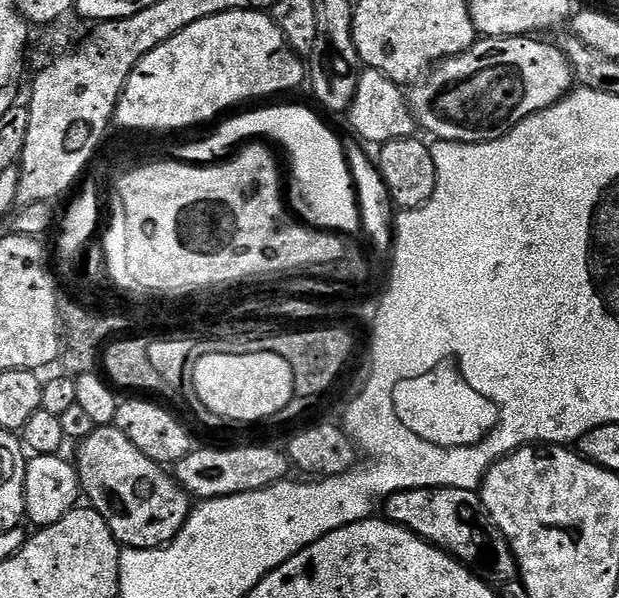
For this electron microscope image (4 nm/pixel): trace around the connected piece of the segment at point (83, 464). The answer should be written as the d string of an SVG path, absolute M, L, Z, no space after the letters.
M96 425L84 439L80 447L80 486L87 502L96 508L97 513L110 525L117 543L124 547L137 547L145 551L151 547L163 547L175 539L178 532L184 528L188 515L192 511L194 503L187 491L176 482L171 474L168 475L161 464L155 463L122 429L115 425Z

